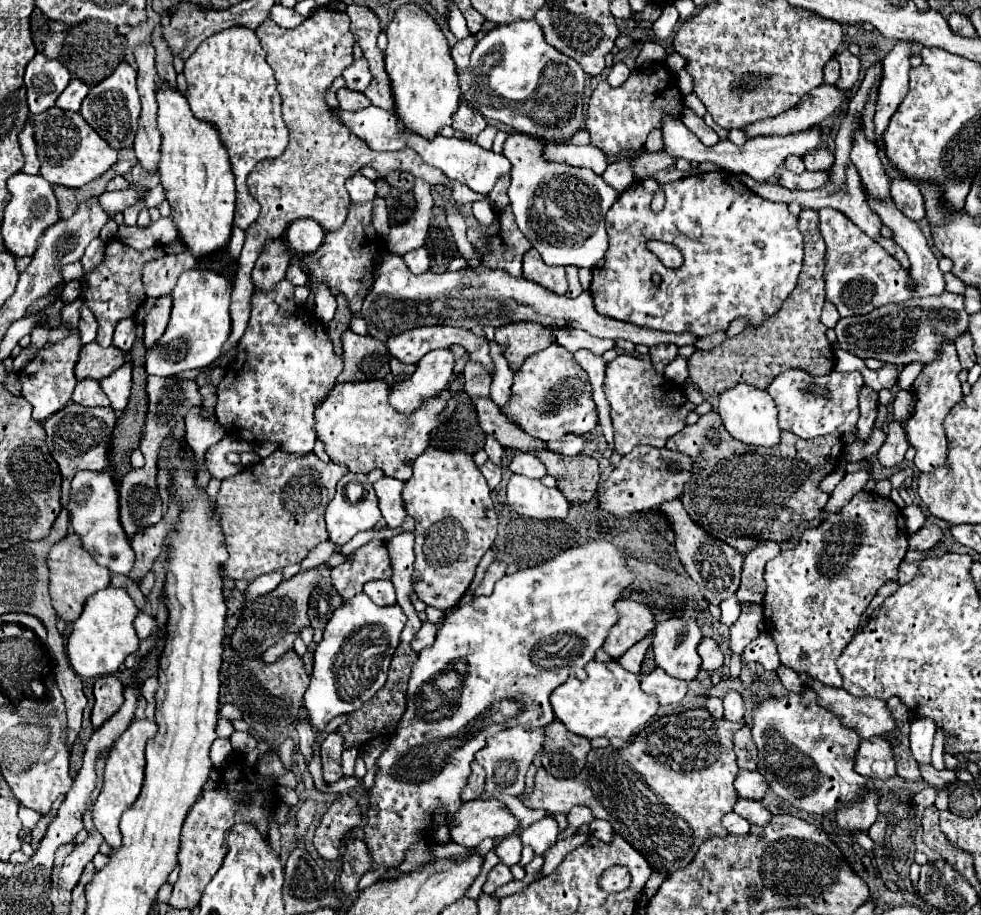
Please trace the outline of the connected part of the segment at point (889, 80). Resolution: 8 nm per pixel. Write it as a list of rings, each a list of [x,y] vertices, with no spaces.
[[[898,41],[896,47],[882,59],[882,83],[878,89],[876,101],[876,129],[878,129],[878,149],[882,153],[882,131],[886,129],[892,113],[898,109],[902,99],[908,93],[908,73],[910,73],[910,55],[912,41]]]

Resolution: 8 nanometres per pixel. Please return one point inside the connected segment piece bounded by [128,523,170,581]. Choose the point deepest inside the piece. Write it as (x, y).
(147, 544)

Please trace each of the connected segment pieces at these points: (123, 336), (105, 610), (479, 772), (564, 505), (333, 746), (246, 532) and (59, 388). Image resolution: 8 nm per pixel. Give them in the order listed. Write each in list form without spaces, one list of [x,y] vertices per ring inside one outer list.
[[[122,319],[114,331],[114,345],[122,351],[130,351],[130,347],[134,345],[134,339],[136,339],[136,321]]]
[[[106,587],[98,593],[94,593],[86,605],[82,615],[74,621],[74,633],[72,633],[72,645],[68,645],[68,659],[72,669],[82,677],[102,677],[116,671],[126,655],[136,653],[140,639],[136,637],[136,631],[132,627],[132,621],[138,613],[138,607],[130,599],[130,595],[124,589]]]
[[[474,761],[472,763],[472,773],[466,781],[466,787],[462,789],[462,801],[470,801],[470,799],[478,799],[484,791],[484,769]]]
[[[526,475],[510,477],[506,499],[518,515],[532,519],[566,519],[570,509],[570,503],[558,489],[550,489],[540,479]]]
[[[332,731],[326,741],[322,743],[322,775],[326,783],[334,783],[342,777],[342,751],[344,751],[344,737],[338,731]]]
[[[274,451],[260,463],[224,479],[214,511],[228,549],[222,575],[234,581],[254,579],[300,563],[316,545],[328,539],[324,511],[334,497],[338,479],[346,471],[344,465],[322,463],[314,453],[294,457]]]
[[[78,297],[72,303],[66,303],[60,311],[60,325],[68,327],[70,333],[58,341],[58,343],[46,343],[36,357],[22,369],[18,371],[18,379],[22,383],[22,397],[34,407],[32,415],[36,417],[36,421],[46,421],[50,415],[54,415],[56,411],[60,411],[62,407],[66,407],[66,403],[72,397],[74,385],[76,385],[76,377],[74,377],[74,367],[78,363],[80,357],[80,349],[82,349],[82,341],[80,341],[80,331],[78,331],[78,321],[80,321],[80,309],[82,309],[82,299]]]

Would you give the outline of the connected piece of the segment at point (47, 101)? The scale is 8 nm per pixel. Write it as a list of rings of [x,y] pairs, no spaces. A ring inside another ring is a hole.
[[[36,55],[24,75],[24,83],[28,89],[28,107],[30,113],[44,113],[54,107],[60,93],[66,89],[70,81],[70,71],[60,63],[46,59],[44,55]]]

